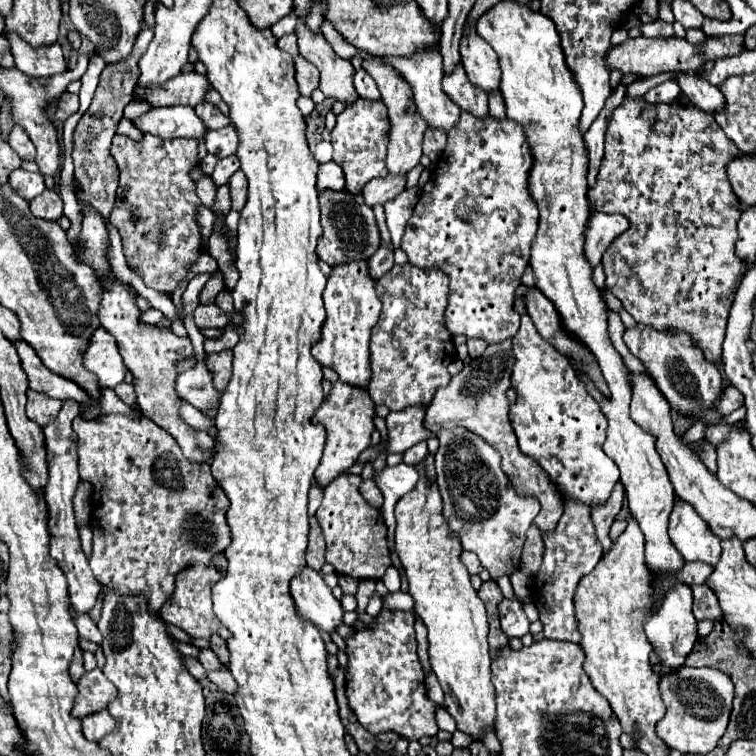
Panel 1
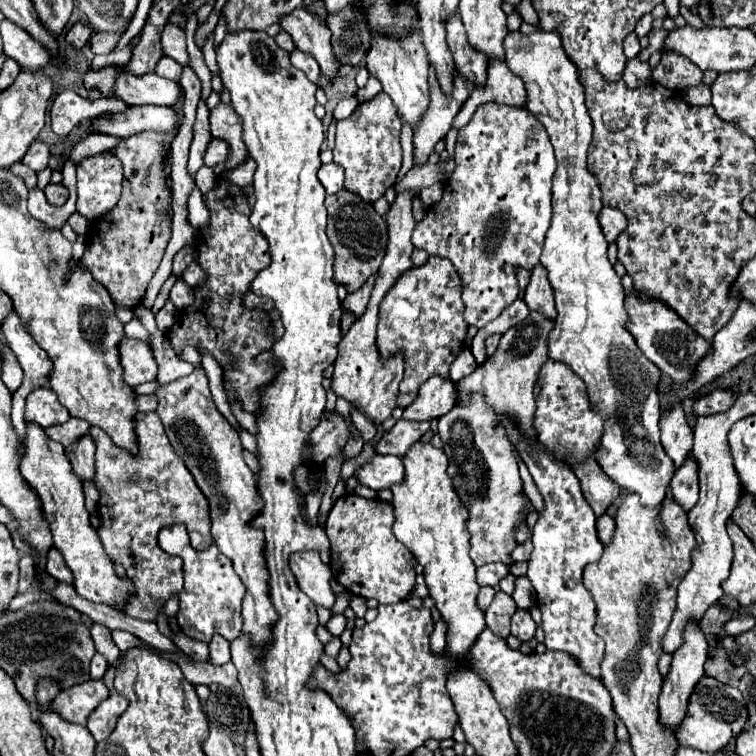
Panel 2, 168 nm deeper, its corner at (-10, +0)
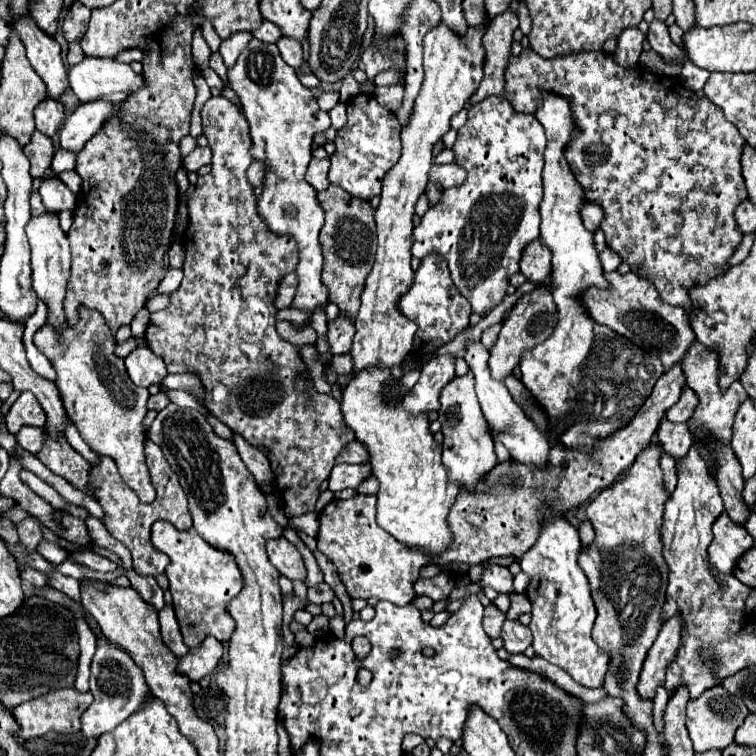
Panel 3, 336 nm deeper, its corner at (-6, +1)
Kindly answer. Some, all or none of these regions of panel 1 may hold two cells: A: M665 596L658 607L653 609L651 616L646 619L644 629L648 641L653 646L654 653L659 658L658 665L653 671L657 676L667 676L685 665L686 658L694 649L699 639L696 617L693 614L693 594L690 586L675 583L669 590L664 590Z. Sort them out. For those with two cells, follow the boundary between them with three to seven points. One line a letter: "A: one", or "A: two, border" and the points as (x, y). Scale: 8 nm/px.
A: one

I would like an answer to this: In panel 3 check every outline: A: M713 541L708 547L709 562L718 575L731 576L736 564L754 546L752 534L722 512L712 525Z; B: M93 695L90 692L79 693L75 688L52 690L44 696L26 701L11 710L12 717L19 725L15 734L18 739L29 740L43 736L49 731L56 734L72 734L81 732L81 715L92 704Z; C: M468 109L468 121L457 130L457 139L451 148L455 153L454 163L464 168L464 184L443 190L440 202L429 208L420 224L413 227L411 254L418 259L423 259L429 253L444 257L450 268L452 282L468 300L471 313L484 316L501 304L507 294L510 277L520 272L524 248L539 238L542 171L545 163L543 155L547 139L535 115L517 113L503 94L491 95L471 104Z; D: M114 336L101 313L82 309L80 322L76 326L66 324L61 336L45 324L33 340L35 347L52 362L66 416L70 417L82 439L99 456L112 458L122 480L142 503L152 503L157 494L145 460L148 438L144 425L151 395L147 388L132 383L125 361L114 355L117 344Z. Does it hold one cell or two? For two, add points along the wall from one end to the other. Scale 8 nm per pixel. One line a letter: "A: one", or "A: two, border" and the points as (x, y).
A: one
B: one
C: one
D: one

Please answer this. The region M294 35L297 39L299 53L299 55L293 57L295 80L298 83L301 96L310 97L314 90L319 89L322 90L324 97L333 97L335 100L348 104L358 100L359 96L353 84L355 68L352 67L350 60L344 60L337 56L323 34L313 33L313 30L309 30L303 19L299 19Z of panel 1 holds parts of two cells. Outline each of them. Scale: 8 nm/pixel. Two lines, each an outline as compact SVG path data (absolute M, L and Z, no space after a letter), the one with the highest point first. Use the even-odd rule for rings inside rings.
M299 19L294 35L299 56L319 71L319 90L322 90L324 97L333 97L348 104L358 100L353 84L355 68L350 60L337 56L323 34L313 33L303 19Z
M296 55L293 57L295 66L295 80L298 83L301 96L310 97L314 90L319 89L319 71L316 67L303 58Z

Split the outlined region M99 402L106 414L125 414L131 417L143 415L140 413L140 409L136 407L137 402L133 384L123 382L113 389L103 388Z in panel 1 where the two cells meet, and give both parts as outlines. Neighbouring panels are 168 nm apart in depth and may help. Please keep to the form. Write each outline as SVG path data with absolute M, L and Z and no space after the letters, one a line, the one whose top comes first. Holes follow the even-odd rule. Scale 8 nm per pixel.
M123 382L115 386L113 390L127 406L133 407L137 405L133 384Z
M103 388L101 399L99 400L102 410L106 414L125 414L131 417L139 417L143 414L140 413L140 409L136 406L127 406L121 400L121 397L115 394L113 389Z

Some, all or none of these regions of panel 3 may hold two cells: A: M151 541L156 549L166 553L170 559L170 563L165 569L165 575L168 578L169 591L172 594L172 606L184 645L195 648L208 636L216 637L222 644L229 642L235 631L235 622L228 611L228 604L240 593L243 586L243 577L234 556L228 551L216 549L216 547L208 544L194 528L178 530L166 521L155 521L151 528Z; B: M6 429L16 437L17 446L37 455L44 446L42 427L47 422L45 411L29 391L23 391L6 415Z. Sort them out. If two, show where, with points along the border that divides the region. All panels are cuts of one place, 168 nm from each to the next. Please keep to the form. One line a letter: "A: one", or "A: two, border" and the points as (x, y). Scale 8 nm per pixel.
A: one
B: two, border (40, 428), (38, 426), (23, 425), (15, 434)

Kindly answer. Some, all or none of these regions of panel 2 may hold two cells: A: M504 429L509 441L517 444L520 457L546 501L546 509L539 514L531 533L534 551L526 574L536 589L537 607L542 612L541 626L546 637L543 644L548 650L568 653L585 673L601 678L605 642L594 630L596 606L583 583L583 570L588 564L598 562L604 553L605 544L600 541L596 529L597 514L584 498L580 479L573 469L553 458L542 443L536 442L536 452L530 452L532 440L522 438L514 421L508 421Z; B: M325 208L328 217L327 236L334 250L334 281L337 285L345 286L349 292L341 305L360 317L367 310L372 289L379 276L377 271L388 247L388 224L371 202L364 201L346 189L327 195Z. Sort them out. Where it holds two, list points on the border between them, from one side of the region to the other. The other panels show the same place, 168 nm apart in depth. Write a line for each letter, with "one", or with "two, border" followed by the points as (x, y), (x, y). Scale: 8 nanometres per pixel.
A: one
B: two, border (376, 273), (372, 273), (359, 288), (349, 292)

